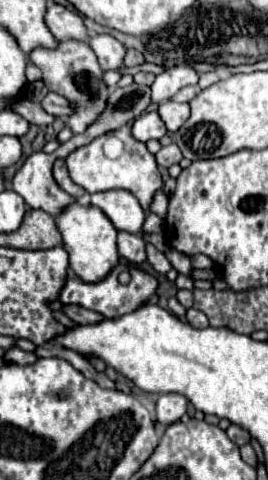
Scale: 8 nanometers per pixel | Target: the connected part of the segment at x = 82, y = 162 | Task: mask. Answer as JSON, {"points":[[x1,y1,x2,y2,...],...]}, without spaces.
{"points":[[127,127,125,129,117,129,111,135,117,137,119,141,123,141,123,153,117,159,109,159,105,155,105,151,103,151,103,145,105,145,109,133,107,135,101,135,101,137,93,139,89,145,79,147,73,153,67,155,65,163,67,163,67,169,71,173,71,179,77,185,81,185,87,193,99,193,99,191,109,191,109,189,125,189,125,191,131,191,139,199,143,211,149,215,151,201,153,201,155,193,163,187,161,173,157,169,155,157,147,151,145,143,133,139,133,135,131,135,131,131]]}

